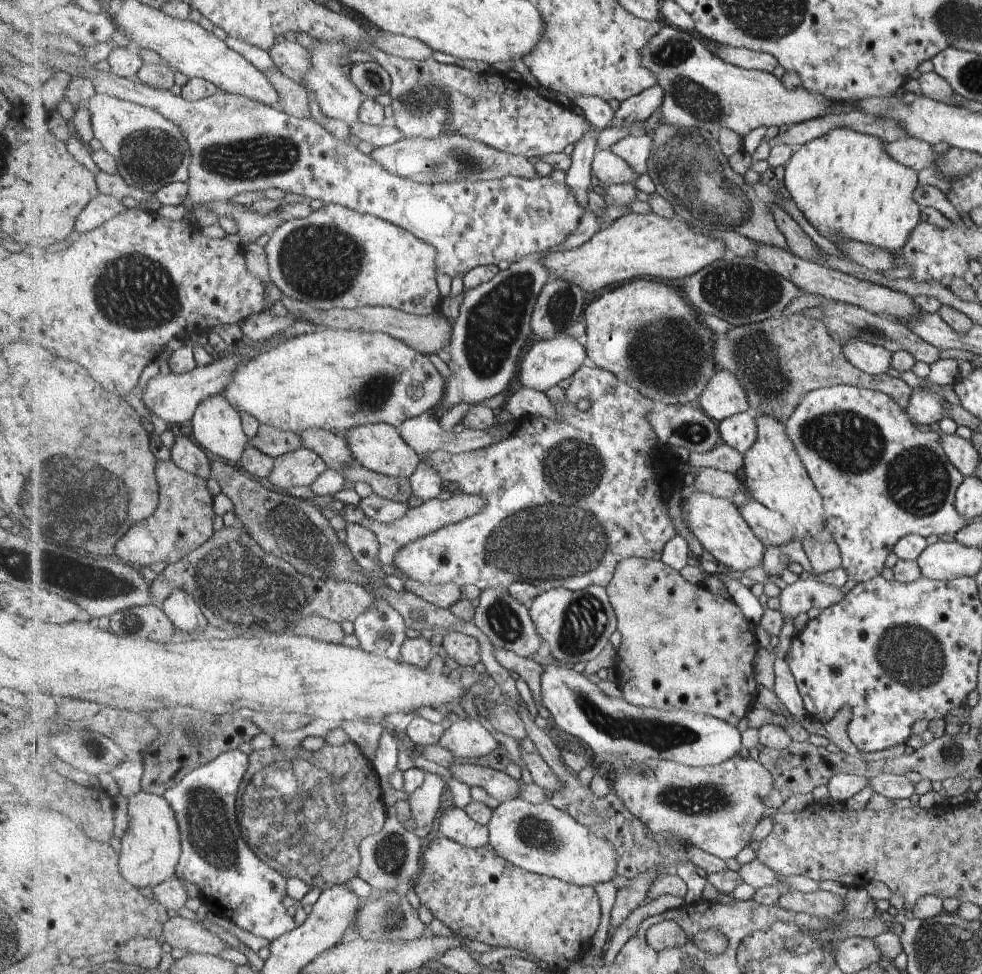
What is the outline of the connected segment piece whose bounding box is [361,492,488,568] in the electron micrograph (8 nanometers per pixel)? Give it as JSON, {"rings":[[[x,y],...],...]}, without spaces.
{"rings":[[[463,492],[462,494],[452,495],[446,500],[433,499],[427,502],[413,503],[404,516],[387,524],[369,519],[369,515],[373,514],[368,512],[366,514],[367,516],[361,521],[361,524],[370,528],[377,535],[380,544],[379,556],[382,564],[387,564],[395,568],[394,558],[406,544],[430,535],[432,532],[448,524],[455,524],[465,520],[467,517],[476,515],[487,505],[488,500],[482,494],[473,493],[471,495]]]}

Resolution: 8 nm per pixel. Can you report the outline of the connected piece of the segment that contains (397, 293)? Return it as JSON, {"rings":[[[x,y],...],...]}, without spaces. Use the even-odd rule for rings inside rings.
{"rings":[[[323,204],[309,216],[291,219],[270,233],[265,246],[272,282],[282,297],[303,301],[318,309],[358,309],[363,307],[395,307],[416,315],[438,312],[442,300],[437,286],[438,250],[391,221],[360,213],[340,204]]]}

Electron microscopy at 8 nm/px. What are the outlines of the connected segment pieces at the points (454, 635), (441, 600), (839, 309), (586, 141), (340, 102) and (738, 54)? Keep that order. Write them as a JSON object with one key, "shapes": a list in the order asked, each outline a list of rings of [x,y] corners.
{"shapes":[[[[451,631],[444,635],[442,646],[449,664],[458,668],[473,668],[482,662],[482,648],[474,636]]],[[[408,578],[404,584],[406,590],[444,609],[450,609],[456,602],[464,598],[462,588],[455,583],[419,583]]],[[[829,300],[824,310],[827,315],[829,332],[841,344],[849,339],[861,339],[865,342],[876,344],[881,348],[886,348],[890,353],[905,351],[915,361],[925,362],[928,365],[938,359],[939,350],[934,345],[927,344],[927,341],[922,341],[910,329],[899,323],[898,320],[884,315],[876,315],[875,313],[869,312],[866,308],[858,307],[855,304],[844,303],[843,301],[835,302]]],[[[591,125],[585,136],[575,145],[572,167],[565,172],[565,182],[574,190],[580,203],[588,206],[588,192],[591,190],[592,162],[597,153],[598,138],[603,130]]],[[[317,41],[314,49],[309,49],[313,55],[313,64],[311,72],[304,78],[302,84],[312,90],[320,104],[321,112],[327,118],[335,118],[344,121],[347,124],[357,124],[361,122],[359,111],[366,96],[362,93],[357,85],[350,79],[343,76],[344,56],[349,51],[355,51],[343,41]]],[[[726,45],[716,50],[715,54],[728,63],[740,66],[741,68],[768,73],[773,72],[780,64],[778,58],[772,54],[754,51],[743,46],[731,47]]]]}

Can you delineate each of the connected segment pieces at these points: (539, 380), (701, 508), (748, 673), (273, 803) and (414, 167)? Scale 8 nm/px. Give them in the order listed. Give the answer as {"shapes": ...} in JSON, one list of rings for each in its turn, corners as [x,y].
{"shapes":[[[[560,334],[554,339],[535,341],[533,346],[521,358],[519,366],[520,382],[523,387],[550,394],[550,391],[557,387],[559,382],[563,382],[565,378],[572,378],[583,366],[587,356],[585,338],[579,339]]],[[[689,488],[682,497],[681,512],[683,511],[686,513],[691,534],[717,560],[721,569],[745,572],[749,568],[762,566],[767,548],[754,533],[742,510],[731,499]]],[[[641,557],[623,559],[606,589],[618,616],[621,634],[615,663],[618,668],[616,684],[623,692],[623,698],[640,707],[685,708],[696,715],[713,715],[734,727],[739,726],[756,702],[753,660],[761,644],[739,605],[730,597],[713,594],[702,584],[693,584],[681,571],[667,566],[662,560]]],[[[352,741],[326,745],[317,751],[301,746],[295,749],[271,746],[253,751],[238,792],[236,813],[242,835],[260,858],[287,877],[300,877],[322,889],[346,885],[353,877],[359,877],[363,841],[373,833],[380,833],[388,819],[377,769]]],[[[445,133],[434,139],[404,137],[395,144],[375,148],[369,155],[391,174],[430,185],[467,179],[470,181],[488,181],[504,179],[508,176],[529,180],[538,178],[535,166],[527,160],[526,156],[515,156],[497,150],[483,141],[459,133]]]]}

